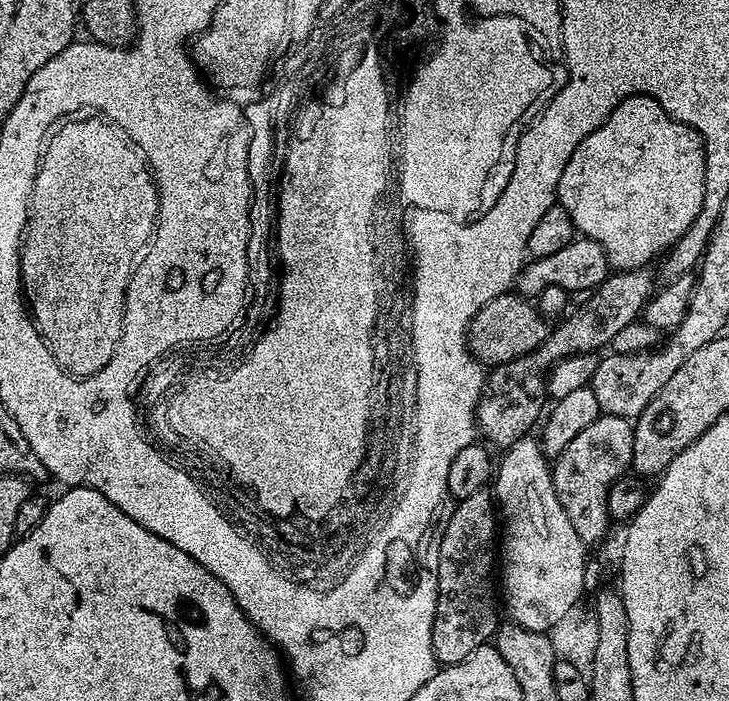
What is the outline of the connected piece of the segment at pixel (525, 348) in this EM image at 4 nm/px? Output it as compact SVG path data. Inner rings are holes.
M505 294L490 298L490 302L486 302L486 306L482 306L468 323L468 351L485 366L505 364L533 352L549 331L549 321L541 316L540 309L531 299L519 294Z

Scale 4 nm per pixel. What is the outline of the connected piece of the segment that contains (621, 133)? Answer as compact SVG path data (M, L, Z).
M631 96L570 154L570 162L566 162L562 178L558 178L556 199L570 214L577 233L602 246L613 269L646 268L655 256L663 257L690 230L702 206L705 174L704 142L699 132L666 114L654 98Z

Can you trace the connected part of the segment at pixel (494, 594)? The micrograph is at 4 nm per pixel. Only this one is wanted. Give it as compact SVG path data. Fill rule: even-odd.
M488 488L478 490L474 494L470 494L470 498L459 501L453 507L452 517L446 526L446 530L442 534L442 546L438 550L438 602L436 603L436 613L434 614L434 626L432 627L432 652L436 655L437 665L447 666L462 662L470 654L474 654L474 650L485 647L495 637L498 627L498 619L496 620L496 600L498 604L498 588L492 585L492 562L494 566L494 551L498 546L498 508L494 503L494 496Z

